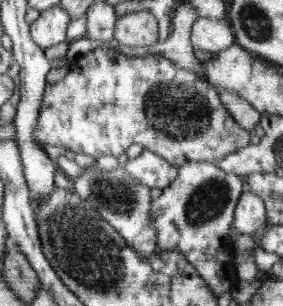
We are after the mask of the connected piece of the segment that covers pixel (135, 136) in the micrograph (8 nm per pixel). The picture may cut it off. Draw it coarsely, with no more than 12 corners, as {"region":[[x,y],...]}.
{"region":[[161,54],[78,56],[45,88],[42,146],[180,168],[254,142]]}

